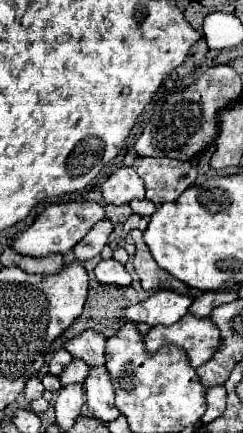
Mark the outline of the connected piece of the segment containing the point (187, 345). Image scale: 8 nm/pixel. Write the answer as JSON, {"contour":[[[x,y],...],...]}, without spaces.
{"contour":[[[185,314],[173,326],[155,326],[145,336],[145,346],[153,354],[161,346],[177,344],[187,350],[191,366],[197,368],[213,358],[219,348],[219,328],[211,322],[211,318],[197,318],[193,314]]]}

